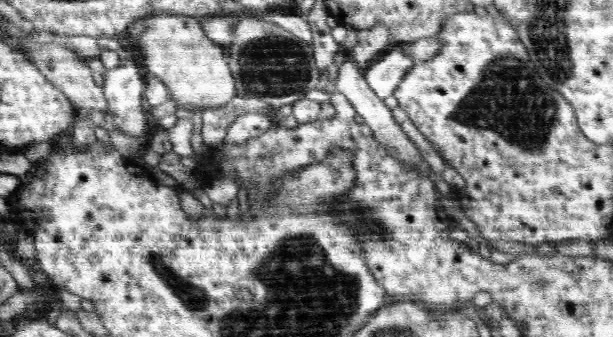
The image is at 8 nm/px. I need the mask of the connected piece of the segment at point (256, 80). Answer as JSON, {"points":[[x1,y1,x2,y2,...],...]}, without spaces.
{"points":[[244,16,237,24,235,29,235,38,231,47,226,51,228,56,228,65,233,75,236,94,240,96,258,96,273,107,293,105,297,100,304,99,307,92,315,90,318,86,321,72,316,65,313,56,313,46,304,44,291,34,286,32,284,28,273,24,272,22,264,22,264,20,256,20,254,16]]}

